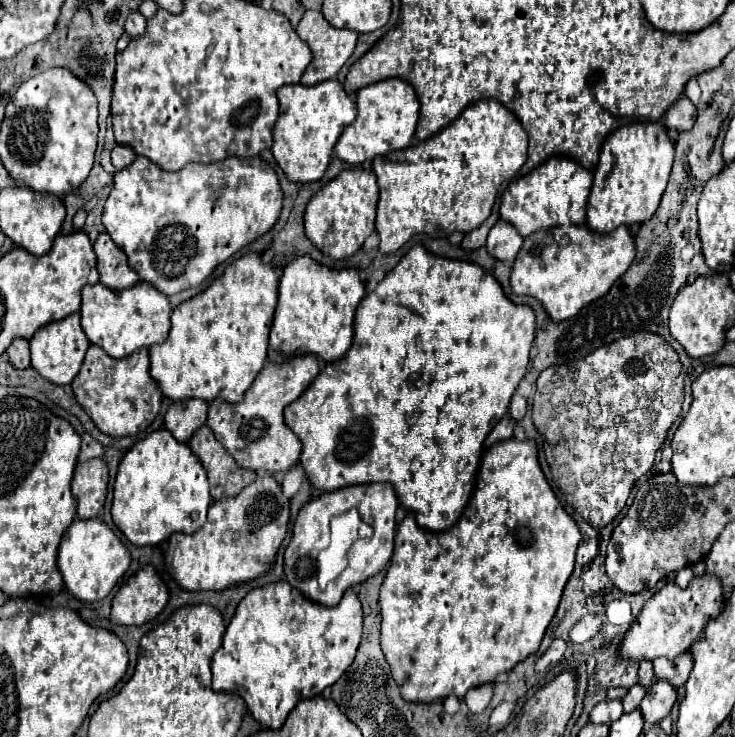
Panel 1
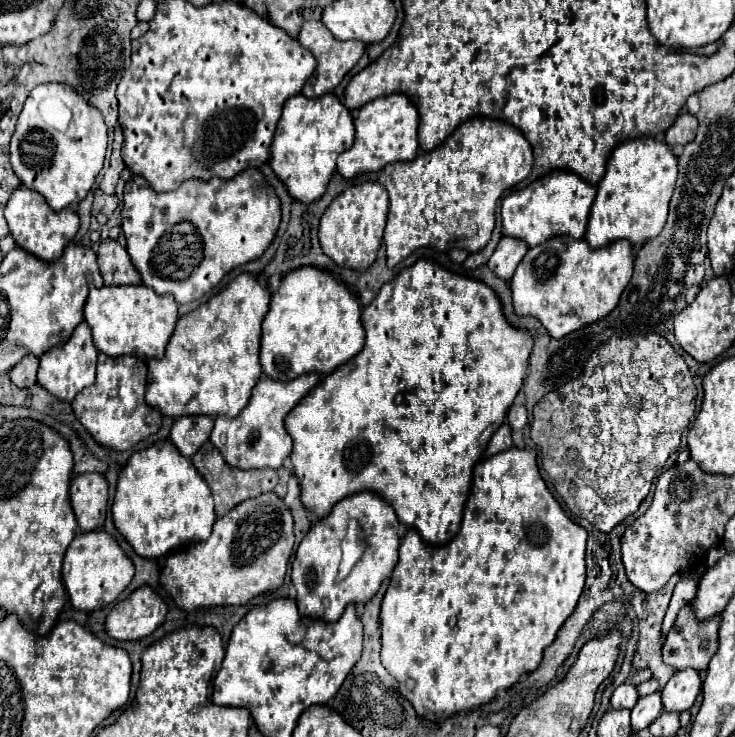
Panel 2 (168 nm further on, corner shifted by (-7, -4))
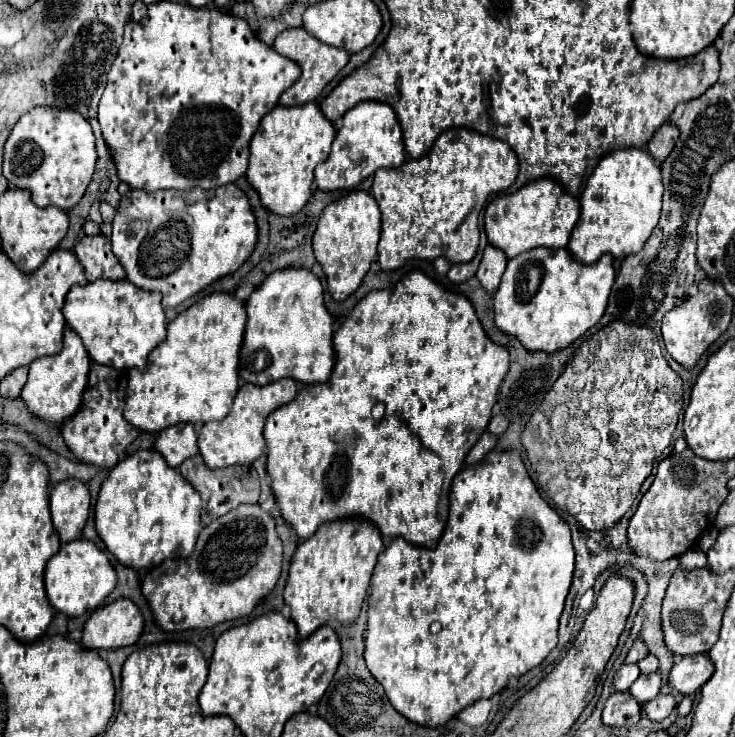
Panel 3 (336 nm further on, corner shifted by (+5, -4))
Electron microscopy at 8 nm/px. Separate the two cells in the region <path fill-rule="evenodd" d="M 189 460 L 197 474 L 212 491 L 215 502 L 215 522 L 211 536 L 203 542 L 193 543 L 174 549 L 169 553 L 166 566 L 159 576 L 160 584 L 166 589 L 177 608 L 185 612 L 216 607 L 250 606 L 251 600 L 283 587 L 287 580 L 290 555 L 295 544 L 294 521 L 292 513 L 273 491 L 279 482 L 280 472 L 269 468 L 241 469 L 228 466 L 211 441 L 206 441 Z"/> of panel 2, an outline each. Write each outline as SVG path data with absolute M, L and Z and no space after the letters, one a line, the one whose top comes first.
M206 441L189 460L193 467L196 468L197 474L202 476L205 484L208 484L212 491L216 518L228 514L232 508L237 504L241 504L244 500L274 491L277 482L279 482L280 472L269 468L241 469L228 466L218 448L211 441Z
M273 491L237 504L228 514L217 517L211 536L203 542L193 543L174 549L169 553L166 566L159 576L160 584L166 589L177 608L185 612L216 607L250 606L251 600L283 587L287 580L290 555L295 544L294 521L292 513Z

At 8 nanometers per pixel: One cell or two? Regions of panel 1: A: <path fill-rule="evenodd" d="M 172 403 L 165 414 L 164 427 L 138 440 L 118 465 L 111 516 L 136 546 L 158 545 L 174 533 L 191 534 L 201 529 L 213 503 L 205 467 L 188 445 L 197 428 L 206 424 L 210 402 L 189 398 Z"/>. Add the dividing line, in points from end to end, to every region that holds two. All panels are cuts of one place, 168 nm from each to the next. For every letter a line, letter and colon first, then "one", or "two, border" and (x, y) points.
A: two, border (163, 427), (178, 441), (187, 443)

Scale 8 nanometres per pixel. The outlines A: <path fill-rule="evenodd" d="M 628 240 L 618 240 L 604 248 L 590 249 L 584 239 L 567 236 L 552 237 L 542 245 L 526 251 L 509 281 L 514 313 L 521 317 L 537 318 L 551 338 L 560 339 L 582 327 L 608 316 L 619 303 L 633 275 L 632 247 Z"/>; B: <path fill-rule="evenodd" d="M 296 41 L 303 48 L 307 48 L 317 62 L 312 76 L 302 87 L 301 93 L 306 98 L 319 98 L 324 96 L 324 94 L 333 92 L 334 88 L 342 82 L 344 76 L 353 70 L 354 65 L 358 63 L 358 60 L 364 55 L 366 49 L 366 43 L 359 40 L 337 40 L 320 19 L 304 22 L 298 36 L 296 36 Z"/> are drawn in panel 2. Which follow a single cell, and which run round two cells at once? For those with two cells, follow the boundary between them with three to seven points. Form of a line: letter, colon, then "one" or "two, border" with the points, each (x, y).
A: one
B: one

